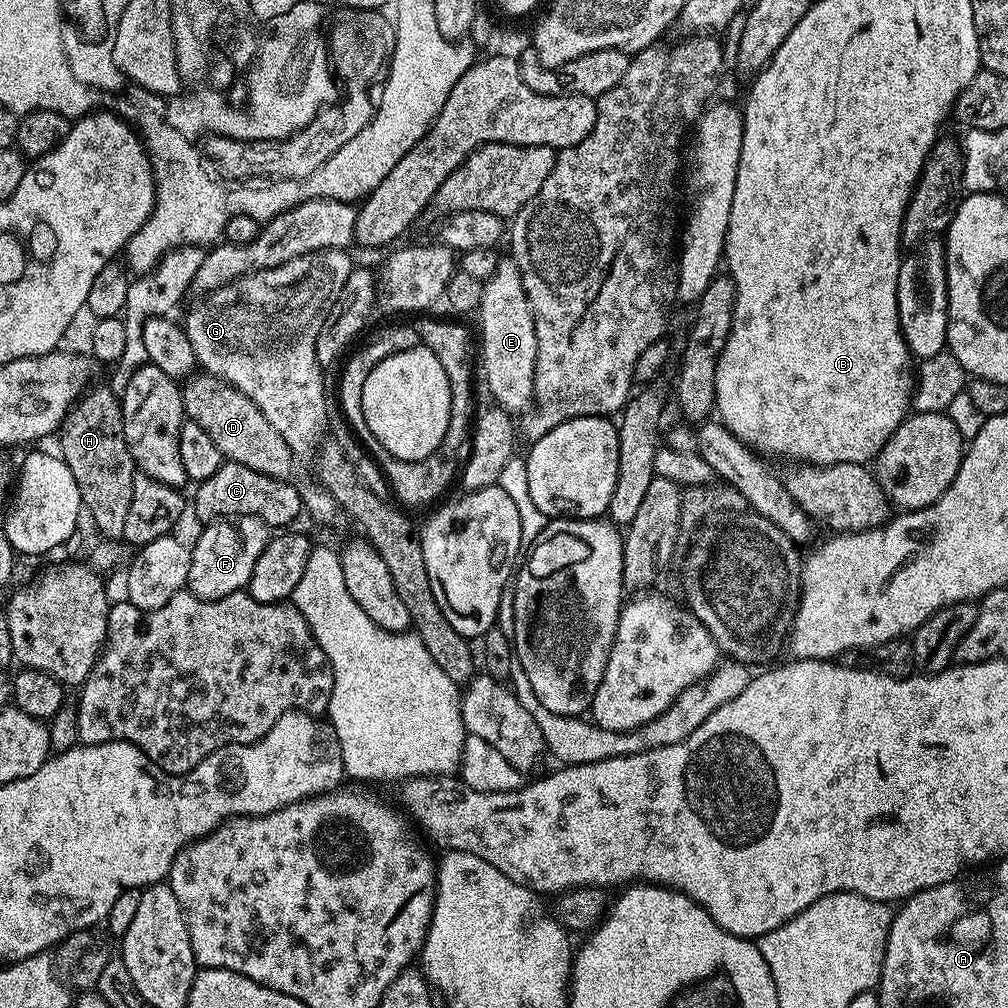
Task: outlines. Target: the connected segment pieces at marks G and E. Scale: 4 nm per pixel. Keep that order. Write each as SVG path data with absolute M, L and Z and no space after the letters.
M323 248L310 254L302 254L290 262L282 262L282 266L263 268L257 272L251 272L234 282L230 282L226 286L222 286L218 290L201 295L197 299L200 301L189 310L188 317L182 320L182 327L186 338L190 338L190 346L194 346L197 365L207 375L222 378L228 384L232 384L238 390L242 390L242 394L246 394L246 398L250 398L250 402L254 402L258 406L258 410L262 410L262 414L266 414L266 422L270 422L270 426L274 426L274 430L278 430L278 434L282 434L286 446L290 446L290 450L295 452L297 457L300 458L304 458L307 452L309 454L315 453L318 448L318 441L329 431L326 404L330 397L330 392L324 389L324 376L326 376L326 372L318 362L316 339L318 334L324 329L336 301L340 298L342 286L346 286L346 278L350 278L352 273L354 261L347 256L348 254L343 248Z
M510 256L500 258L494 274L484 281L478 309L482 334L482 368L486 386L499 407L510 414L527 411L534 400L537 335L532 308L522 286L521 272Z

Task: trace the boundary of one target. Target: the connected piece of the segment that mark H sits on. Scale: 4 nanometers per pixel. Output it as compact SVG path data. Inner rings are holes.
M89 387L84 395L73 404L67 418L60 426L58 433L60 449L58 455L70 466L70 474L74 474L74 482L78 482L78 494L83 511L92 519L92 524L106 540L124 540L126 530L126 514L130 511L130 493L134 490L134 478L138 475L136 463L132 460L130 450L124 437L124 409L119 395L116 396L108 388Z

